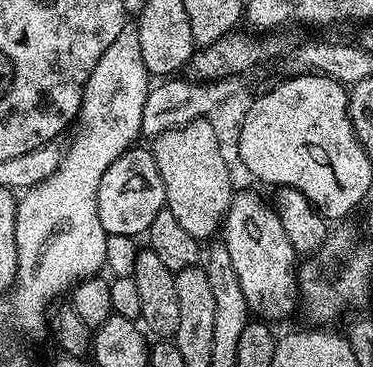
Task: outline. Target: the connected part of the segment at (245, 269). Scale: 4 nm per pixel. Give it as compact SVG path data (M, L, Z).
M254 189L232 193L229 212L221 227L221 241L229 248L248 311L256 319L276 324L297 310L297 251L289 236L285 236L276 207L255 193Z

